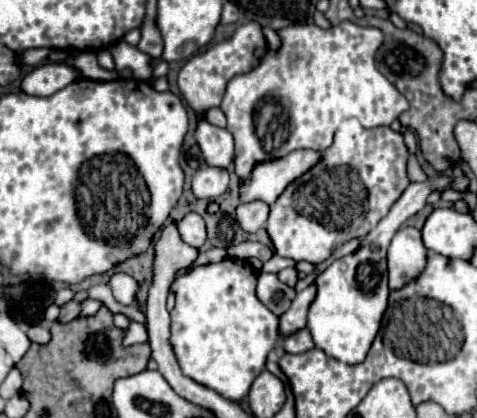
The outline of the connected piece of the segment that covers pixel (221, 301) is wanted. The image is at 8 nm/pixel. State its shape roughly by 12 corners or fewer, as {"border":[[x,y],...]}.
{"border":[[249,261],[171,287],[181,371],[231,401],[279,343]]}

